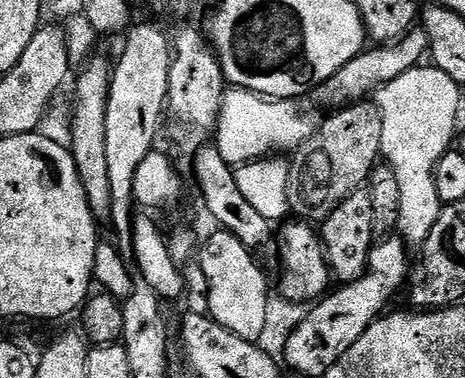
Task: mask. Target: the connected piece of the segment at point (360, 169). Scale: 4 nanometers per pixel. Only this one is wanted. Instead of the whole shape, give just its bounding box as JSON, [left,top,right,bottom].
[286,103,382,226]

